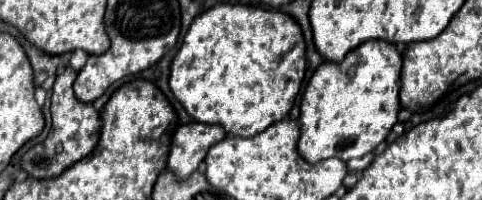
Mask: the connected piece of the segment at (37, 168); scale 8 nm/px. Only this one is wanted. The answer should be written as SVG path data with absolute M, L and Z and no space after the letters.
M65 68L55 78L53 94L51 94L51 118L53 118L51 132L47 134L47 138L41 144L35 144L27 152L27 156L23 156L19 160L21 170L27 172L29 178L45 180L45 178L59 176L71 164L75 164L77 160L85 158L95 148L95 144L99 140L99 128L101 128L99 112L91 104L83 104L83 102L79 102L75 98L75 94L73 94L73 80L75 80L75 76L77 74L71 68Z

